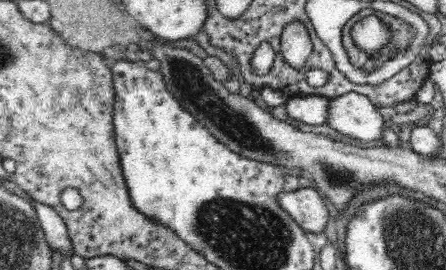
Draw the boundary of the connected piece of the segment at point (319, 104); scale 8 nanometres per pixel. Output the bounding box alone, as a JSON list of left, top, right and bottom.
[285,95,330,128]

